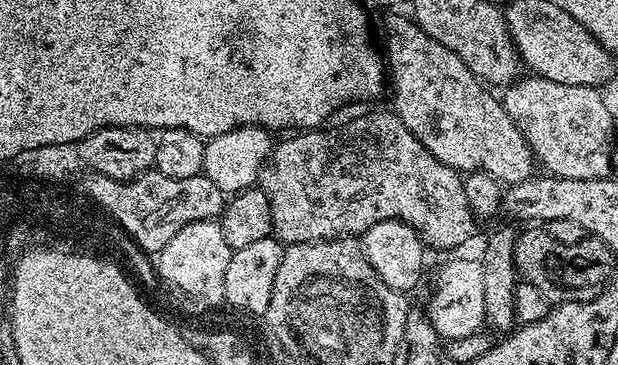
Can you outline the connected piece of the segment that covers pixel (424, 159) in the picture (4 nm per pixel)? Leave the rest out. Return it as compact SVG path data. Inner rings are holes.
M394 110L375 111L372 115L359 115L356 119L351 119L348 123L340 125L336 131L327 131L328 129L303 129L292 139L283 139L274 144L271 153L263 162L263 167L259 171L257 186L260 191L269 197L269 209L271 210L271 229L274 238L278 239L284 245L293 243L316 243L326 239L346 239L348 237L362 237L366 231L373 225L377 225L386 219L399 219L402 223L408 223L420 239L428 248L436 247L439 251L451 251L454 247L459 247L475 231L477 216L471 212L469 201L467 200L467 189L465 179L460 172L452 169L449 165L442 163L425 149L425 145L405 125L395 116Z

